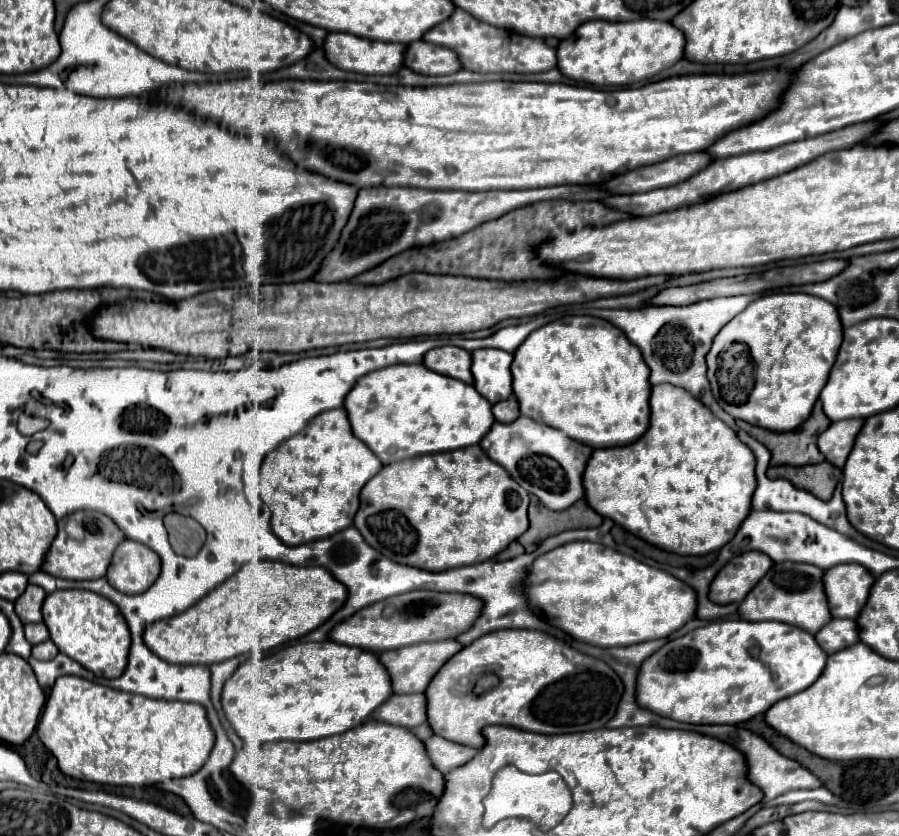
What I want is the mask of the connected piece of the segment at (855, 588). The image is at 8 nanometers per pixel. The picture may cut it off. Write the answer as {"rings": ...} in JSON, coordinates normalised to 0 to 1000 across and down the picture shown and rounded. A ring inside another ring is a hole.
{"rings":[[[931,675],[918,682],[918,713],[927,739],[953,739],[973,691],[958,675]]]}

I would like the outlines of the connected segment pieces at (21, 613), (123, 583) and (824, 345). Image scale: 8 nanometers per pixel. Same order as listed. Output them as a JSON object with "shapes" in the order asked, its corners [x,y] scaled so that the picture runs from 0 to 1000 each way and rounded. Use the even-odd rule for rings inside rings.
{"shapes":[[[[32,699],[30,706],[17,718],[17,732],[23,742],[41,742],[46,744],[46,725],[48,725],[48,718],[50,718],[50,706],[46,701],[37,701]]],[[[137,646],[126,660],[117,691],[137,711],[157,711],[175,694],[177,682],[179,670],[168,656],[157,648]]],[[[851,352],[842,359],[838,359],[824,376],[820,376],[811,388],[806,388],[802,392],[802,397],[795,402],[793,407],[793,414],[786,423],[786,440],[789,440],[789,459],[791,459],[791,469],[795,474],[795,478],[800,481],[800,486],[813,495],[815,500],[822,500],[822,502],[829,502],[833,507],[840,507],[840,510],[846,510],[851,514],[858,514],[858,517],[878,517],[878,514],[884,514],[889,512],[902,495],[904,490],[904,483],[909,481],[911,476],[911,469],[915,467],[915,462],[920,459],[920,450],[929,435],[929,428],[931,428],[931,419],[938,409],[938,390],[935,390],[935,383],[931,378],[931,368],[927,368],[927,364],[909,356],[909,354],[902,354],[902,352]]]]}

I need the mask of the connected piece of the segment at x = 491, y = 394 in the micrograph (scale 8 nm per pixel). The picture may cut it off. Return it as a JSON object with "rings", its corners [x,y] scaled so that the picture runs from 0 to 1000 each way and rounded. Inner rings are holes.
{"rings":[[[537,416],[526,421],[524,428],[524,445],[528,452],[526,462],[537,476],[542,476],[546,483],[553,483],[553,478],[562,478],[571,471],[566,443],[571,426],[566,421],[557,421],[553,416]]]}

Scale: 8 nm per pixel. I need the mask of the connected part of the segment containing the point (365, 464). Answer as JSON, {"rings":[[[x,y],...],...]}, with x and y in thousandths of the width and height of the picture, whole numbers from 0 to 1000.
{"rings":[[[382,488],[353,495],[333,519],[315,526],[290,555],[290,598],[301,610],[301,636],[319,653],[333,653],[379,636],[393,627],[402,584],[424,562],[415,541],[393,522]]]}

